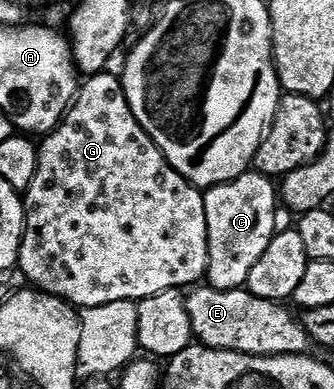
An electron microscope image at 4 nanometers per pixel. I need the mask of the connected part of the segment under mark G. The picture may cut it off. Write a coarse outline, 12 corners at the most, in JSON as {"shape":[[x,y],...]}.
{"shape":[[90,74],[18,272],[80,310],[206,278],[203,193]]}

